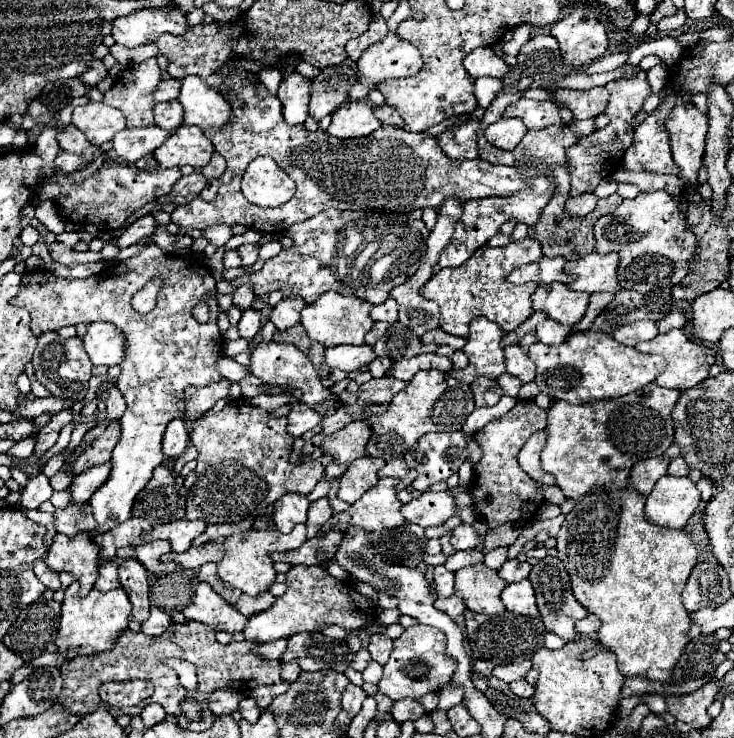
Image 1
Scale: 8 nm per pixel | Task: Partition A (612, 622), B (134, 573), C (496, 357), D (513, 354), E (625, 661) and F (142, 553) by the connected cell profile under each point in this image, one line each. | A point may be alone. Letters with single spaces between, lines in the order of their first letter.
A E
B
C
D
F

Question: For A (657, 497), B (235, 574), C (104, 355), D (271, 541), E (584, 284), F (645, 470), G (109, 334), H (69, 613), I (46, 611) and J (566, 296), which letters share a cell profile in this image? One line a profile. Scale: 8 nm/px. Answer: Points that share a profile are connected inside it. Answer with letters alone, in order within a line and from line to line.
A
B D
C G
E
F
H
I
J

